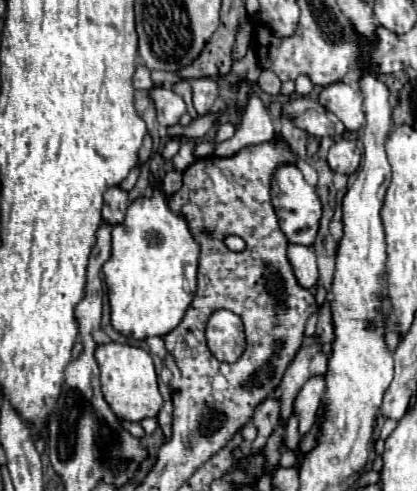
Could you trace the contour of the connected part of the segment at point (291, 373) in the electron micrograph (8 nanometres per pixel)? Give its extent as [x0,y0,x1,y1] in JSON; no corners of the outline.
[280,344,318,418]

